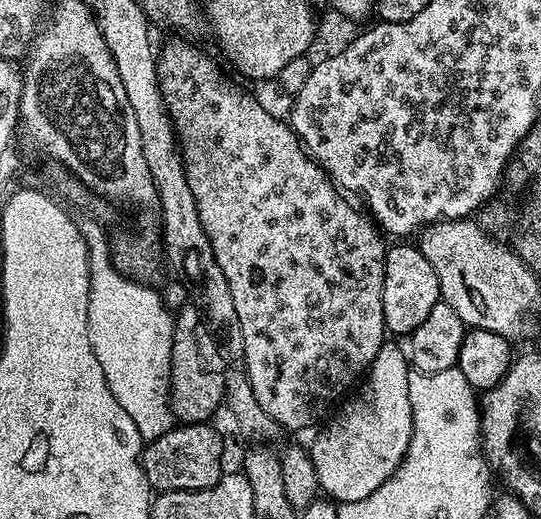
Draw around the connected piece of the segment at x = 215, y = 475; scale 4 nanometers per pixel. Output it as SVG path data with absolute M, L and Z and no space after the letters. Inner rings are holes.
M179 424L169 432L158 435L145 450L145 469L152 491L204 490L217 484L225 473L223 467L223 442L211 424Z

